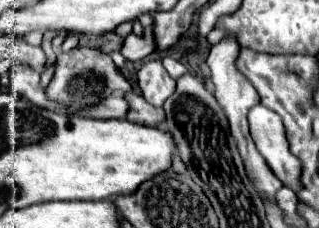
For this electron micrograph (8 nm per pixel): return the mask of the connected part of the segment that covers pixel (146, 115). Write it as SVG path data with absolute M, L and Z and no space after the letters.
M130 91L130 93L124 93L122 97L128 101L128 113L126 113L128 121L150 125L150 127L164 123L164 111L148 105L142 95Z

